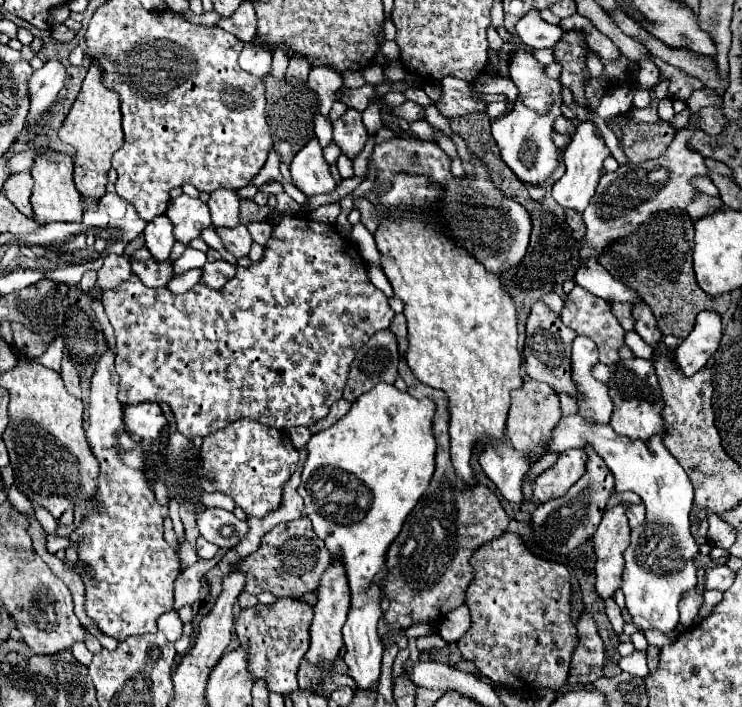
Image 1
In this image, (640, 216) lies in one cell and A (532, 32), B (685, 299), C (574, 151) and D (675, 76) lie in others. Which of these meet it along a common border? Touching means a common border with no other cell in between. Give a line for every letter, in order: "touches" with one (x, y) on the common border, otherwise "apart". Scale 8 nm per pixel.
A: apart
B: touches (638, 227)
C: touches (593, 195)
D: touches (692, 92)

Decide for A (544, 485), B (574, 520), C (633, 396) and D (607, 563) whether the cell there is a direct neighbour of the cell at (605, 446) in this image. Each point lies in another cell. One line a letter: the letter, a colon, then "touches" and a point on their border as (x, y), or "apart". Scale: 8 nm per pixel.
A: touches (570, 448)
B: touches (604, 462)
C: touches (627, 437)
D: touches (624, 558)

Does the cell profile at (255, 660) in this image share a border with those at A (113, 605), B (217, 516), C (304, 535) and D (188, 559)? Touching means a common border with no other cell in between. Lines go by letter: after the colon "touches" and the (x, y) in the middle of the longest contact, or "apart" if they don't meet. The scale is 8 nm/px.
A: apart
B: apart
C: touches (289, 596)
D: apart

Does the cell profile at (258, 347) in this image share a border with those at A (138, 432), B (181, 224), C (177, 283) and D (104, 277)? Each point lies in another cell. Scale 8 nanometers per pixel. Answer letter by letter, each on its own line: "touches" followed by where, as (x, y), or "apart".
A: touches (141, 403)
B: apart
C: touches (182, 292)
D: touches (118, 284)

